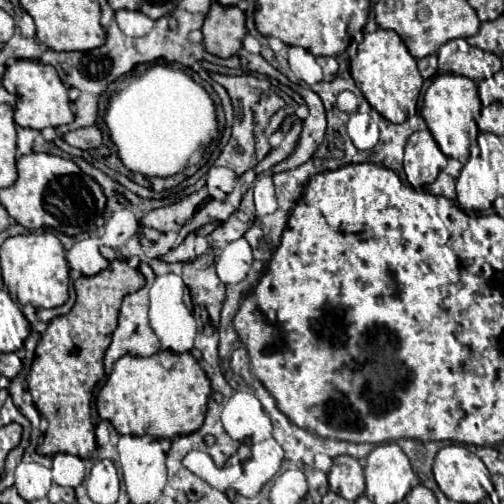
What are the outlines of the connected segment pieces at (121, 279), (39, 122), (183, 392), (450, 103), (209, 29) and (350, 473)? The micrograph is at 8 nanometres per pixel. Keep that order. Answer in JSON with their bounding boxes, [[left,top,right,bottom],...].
[[27,260,145,458],[1,60,73,130],[97,350,211,438],[421,74,482,164],[203,4,245,58],[329,456,365,502]]

